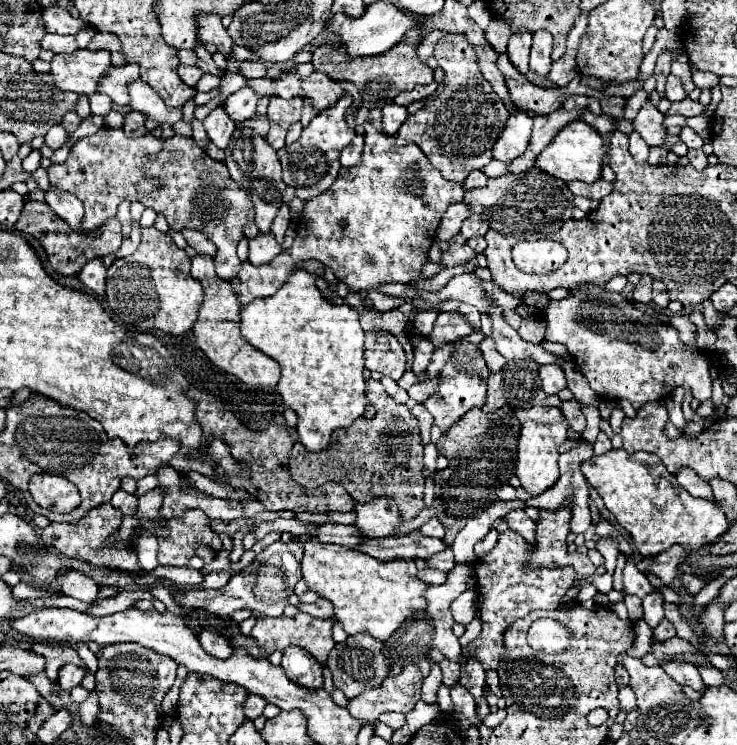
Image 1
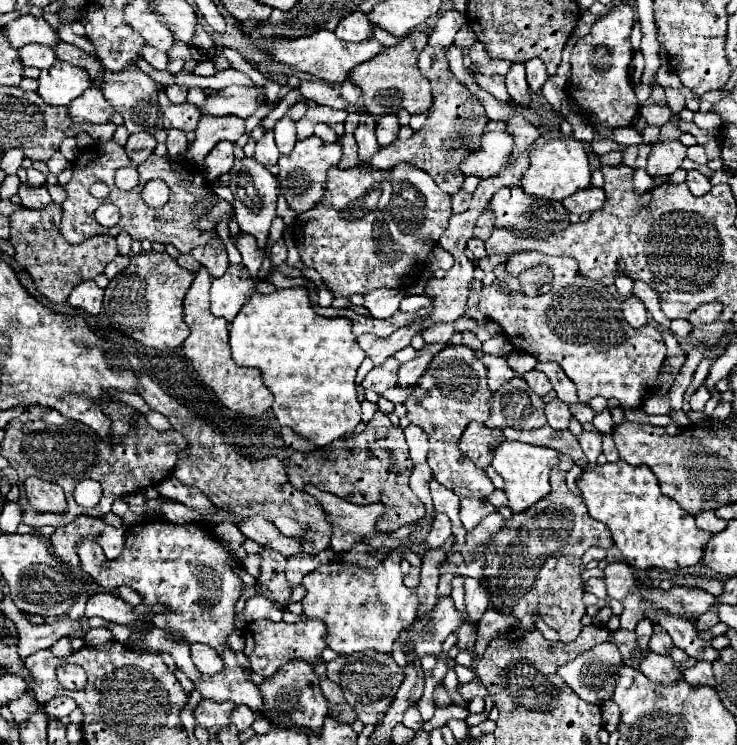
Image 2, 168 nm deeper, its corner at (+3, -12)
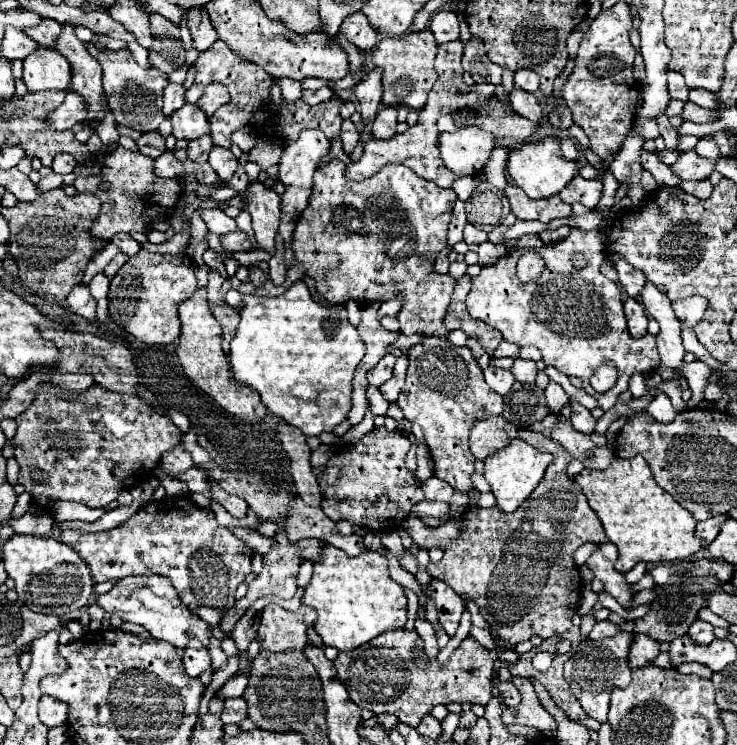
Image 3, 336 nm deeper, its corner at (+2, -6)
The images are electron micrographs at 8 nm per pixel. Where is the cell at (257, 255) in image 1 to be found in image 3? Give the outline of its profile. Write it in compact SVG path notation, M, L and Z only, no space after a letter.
M211 208L211 210L203 210L203 220L209 228L209 232L213 234L229 234L239 230L237 222L233 218L229 218L221 208Z

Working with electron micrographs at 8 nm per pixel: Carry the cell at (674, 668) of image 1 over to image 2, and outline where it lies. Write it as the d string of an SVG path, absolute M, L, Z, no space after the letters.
M648 650L648 654L640 660L640 672L652 680L652 682L672 682L672 680L680 680L682 672L674 666L674 660L670 656L662 656L656 654L652 650Z

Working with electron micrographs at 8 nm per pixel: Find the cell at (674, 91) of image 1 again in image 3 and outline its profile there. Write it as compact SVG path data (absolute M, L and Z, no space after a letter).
M669 72L669 94L671 98L675 100L681 100L681 102L687 102L687 94L689 94L689 88L685 86L685 80L681 78L681 74L675 74L675 72Z

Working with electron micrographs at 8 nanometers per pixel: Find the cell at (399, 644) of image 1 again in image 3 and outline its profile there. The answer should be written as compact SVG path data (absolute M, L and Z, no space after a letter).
M431 476L421 488L423 488L423 492L425 492L425 496L427 496L429 500L451 502L451 498L453 498L453 494L455 494L453 486L451 486L449 482L445 482L445 480L439 480L437 476Z

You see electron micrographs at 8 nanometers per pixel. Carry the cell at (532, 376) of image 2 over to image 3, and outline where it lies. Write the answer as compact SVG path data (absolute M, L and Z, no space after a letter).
M517 358L515 364L513 364L513 368L511 368L511 372L513 372L515 380L533 384L535 378L537 378L537 372L539 372L539 370L537 370L537 366L535 366L533 360L521 360L521 358Z

